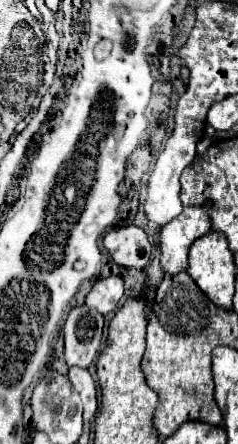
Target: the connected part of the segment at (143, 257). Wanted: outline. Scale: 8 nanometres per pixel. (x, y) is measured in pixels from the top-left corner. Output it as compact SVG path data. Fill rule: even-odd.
M136 225L116 227L106 233L104 247L120 267L144 269L152 255L152 245L144 229Z

